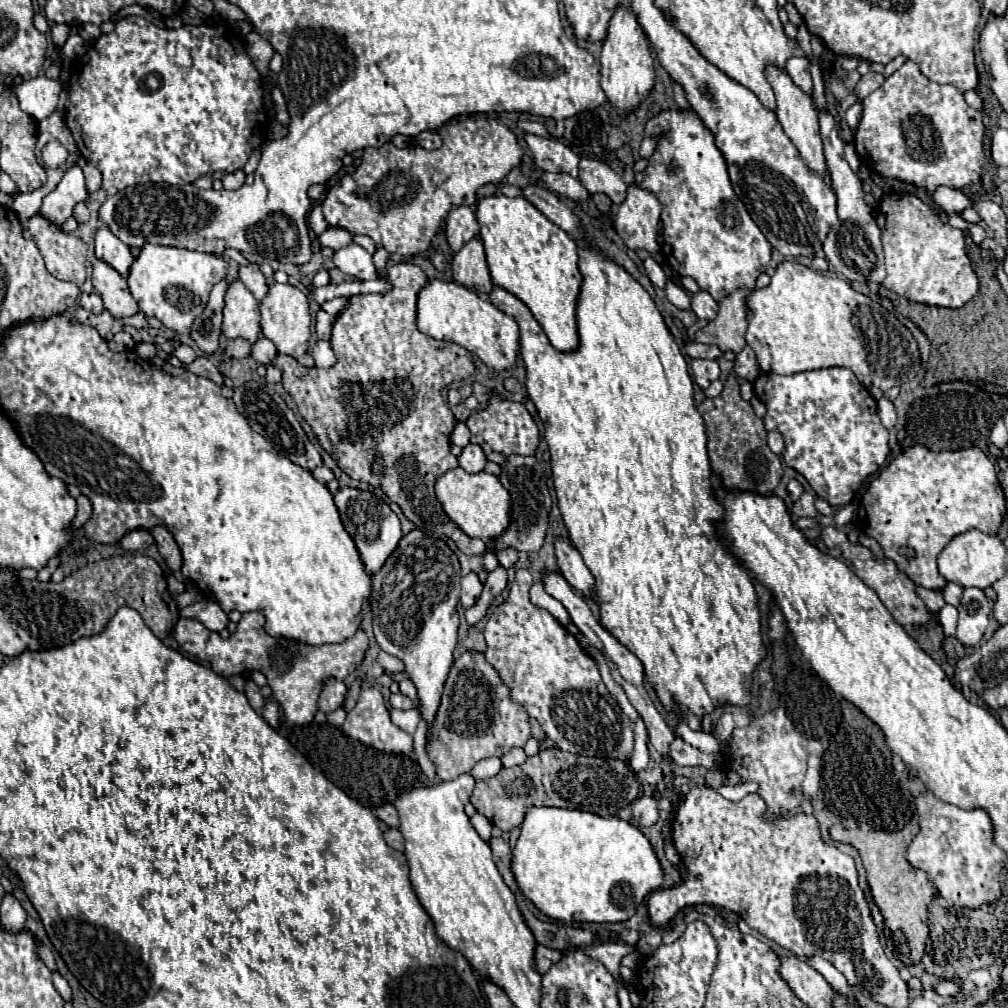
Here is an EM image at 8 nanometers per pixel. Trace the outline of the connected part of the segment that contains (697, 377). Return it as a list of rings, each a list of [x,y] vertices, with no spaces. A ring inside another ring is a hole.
[[[692,360],[690,362],[690,368],[692,368],[692,376],[694,376],[694,382],[704,390],[708,388],[710,382],[714,382],[720,374],[720,368],[718,368],[718,362],[716,360]]]

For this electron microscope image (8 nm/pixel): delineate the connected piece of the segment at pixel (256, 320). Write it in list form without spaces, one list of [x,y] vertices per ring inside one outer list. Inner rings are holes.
[[[240,280],[232,282],[232,290],[228,290],[226,306],[224,306],[224,322],[222,334],[226,338],[244,338],[254,344],[262,336],[260,328],[260,304]]]

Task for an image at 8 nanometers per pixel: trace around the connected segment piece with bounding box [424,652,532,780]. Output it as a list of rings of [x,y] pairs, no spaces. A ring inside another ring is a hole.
[[[464,652],[452,664],[452,668],[448,672],[444,692],[442,692],[442,702],[440,702],[440,708],[432,722],[432,734],[428,736],[428,742],[424,746],[428,758],[432,760],[432,764],[436,768],[438,778],[452,780],[460,774],[470,772],[470,768],[482,758],[490,758],[490,756],[502,758],[510,748],[524,746],[530,736],[532,736],[532,732],[530,732],[526,710],[522,706],[516,706],[516,702],[512,702],[508,698],[508,688],[504,686],[504,682],[500,682],[500,676],[496,674],[496,670],[492,670],[492,666],[488,666],[484,654],[482,652]]]

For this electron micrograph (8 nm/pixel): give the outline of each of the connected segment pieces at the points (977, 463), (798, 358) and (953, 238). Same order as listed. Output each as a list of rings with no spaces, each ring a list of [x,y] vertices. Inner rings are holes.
[[[914,444],[878,472],[860,506],[864,534],[876,538],[884,554],[890,556],[914,584],[924,584],[924,588],[932,590],[946,586],[946,580],[940,578],[936,570],[940,550],[956,534],[972,528],[994,536],[1004,514],[1006,502],[996,478],[996,468],[978,446],[954,452],[932,452],[922,444]]]
[[[780,262],[770,284],[764,288],[754,288],[746,298],[746,316],[748,332],[746,342],[754,350],[758,366],[766,372],[776,374],[796,374],[804,370],[846,366],[854,370],[856,378],[866,386],[878,386],[884,390],[890,380],[896,380],[894,386],[900,386],[906,380],[912,380],[920,370],[920,352],[914,336],[878,302],[866,298],[860,292],[854,292],[850,284],[840,278],[828,278],[812,268],[806,268],[798,262]]]
[[[914,194],[882,196],[876,222],[882,230],[886,278],[882,286],[912,302],[960,308],[978,292],[978,278],[964,246],[964,230],[944,224],[934,208]]]

